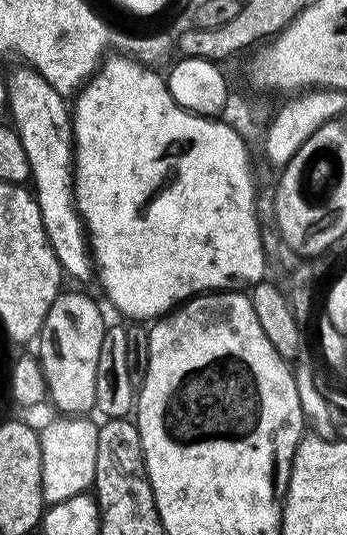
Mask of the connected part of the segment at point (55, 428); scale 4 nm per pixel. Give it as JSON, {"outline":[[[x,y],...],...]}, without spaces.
{"outline":[[[58,416],[55,422],[50,422],[46,427],[41,427],[40,430],[40,452],[42,453],[42,496],[47,503],[53,504],[63,502],[77,494],[85,494],[93,487],[94,473],[96,472],[96,440],[98,439],[99,423],[89,422],[91,419],[86,416]]]}

